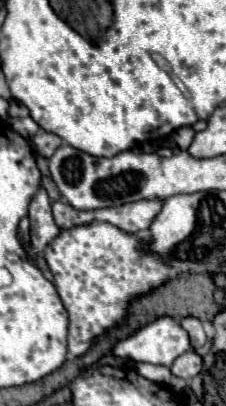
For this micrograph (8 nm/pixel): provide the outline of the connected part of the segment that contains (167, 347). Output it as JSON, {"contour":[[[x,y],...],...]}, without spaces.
{"contour":[[[158,318],[126,340],[120,340],[114,346],[114,354],[134,362],[172,366],[172,362],[190,348],[188,332],[176,320]]]}

